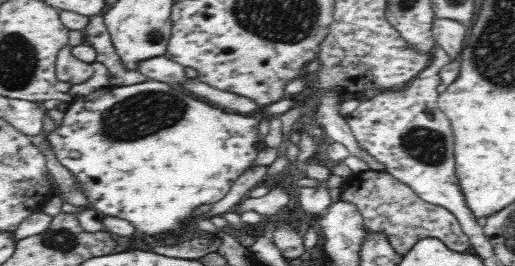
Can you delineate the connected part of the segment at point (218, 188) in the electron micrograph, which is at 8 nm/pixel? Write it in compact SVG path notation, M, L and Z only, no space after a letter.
M151 79L151 81L143 82L143 84L101 87L95 92L91 92L89 96L77 96L70 99L71 106L65 113L62 125L49 133L47 139L53 145L59 162L68 168L68 172L75 175L75 180L80 182L80 190L85 193L89 206L95 208L101 216L109 214L109 216L125 218L125 220L133 222L137 226L137 230L141 230L149 236L169 232L169 230L179 230L179 224L183 220L187 220L187 216L191 214L193 208L221 200L229 192L233 181L243 174L256 154L265 148L264 145L257 143L257 126L260 122L255 118L245 116L242 113L223 111L219 108L213 108L213 106L207 106L205 102L187 96L185 90L163 81Z

